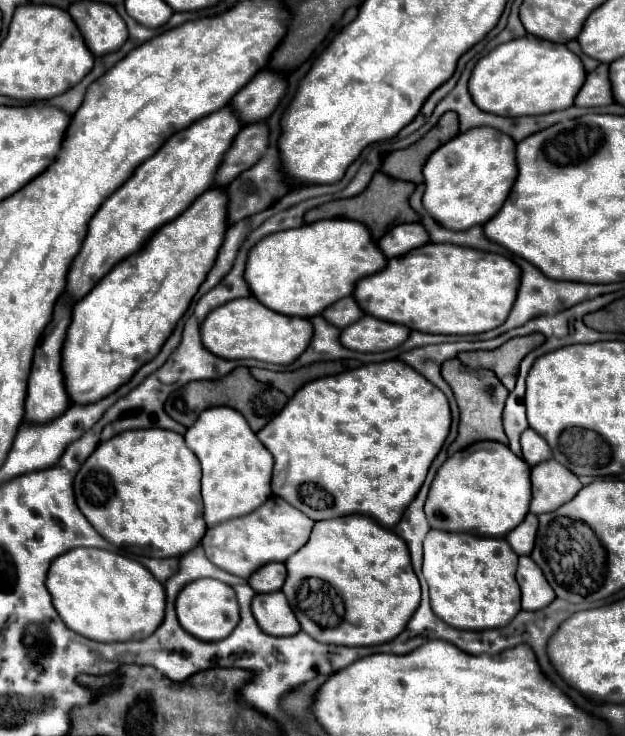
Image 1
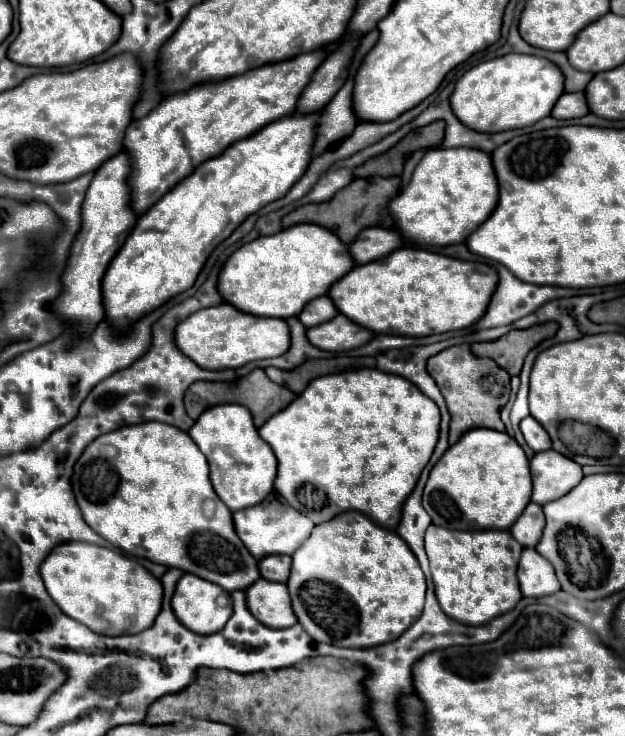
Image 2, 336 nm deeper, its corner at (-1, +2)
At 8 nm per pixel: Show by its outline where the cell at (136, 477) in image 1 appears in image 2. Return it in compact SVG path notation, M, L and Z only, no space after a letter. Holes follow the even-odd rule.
M144 422L122 426L114 432L98 436L92 444L88 444L74 466L72 490L84 520L94 528L94 532L98 532L106 542L130 556L148 558L156 564L196 574L208 582L222 586L226 592L246 590L246 586L260 578L256 558L246 550L234 530L232 512L214 492L206 456L198 450L198 446L194 446L194 442L190 442L190 436L184 430L162 422ZM206 498L212 498L218 504L214 518L206 518L202 514L202 502Z

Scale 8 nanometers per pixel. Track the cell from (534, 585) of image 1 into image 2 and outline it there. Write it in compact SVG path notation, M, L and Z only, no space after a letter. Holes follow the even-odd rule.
M524 548L518 566L518 580L522 596L540 598L560 590L560 582L554 574L554 566L542 558L534 548Z

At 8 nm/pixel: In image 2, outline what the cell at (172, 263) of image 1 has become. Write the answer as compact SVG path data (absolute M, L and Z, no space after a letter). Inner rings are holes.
M288 114L270 122L250 138L230 144L218 158L202 162L178 186L146 210L124 246L118 250L102 280L104 308L110 322L126 326L172 296L188 290L200 274L208 254L228 238L250 214L286 196L302 178L316 140L320 114Z

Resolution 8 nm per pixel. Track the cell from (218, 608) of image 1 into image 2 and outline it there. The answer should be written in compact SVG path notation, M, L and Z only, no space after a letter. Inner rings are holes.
M184 574L176 584L172 610L188 630L194 630L198 634L212 634L222 630L222 626L228 622L232 614L232 600L230 600L230 592L222 590L220 586L214 586L212 582L206 582L194 574Z

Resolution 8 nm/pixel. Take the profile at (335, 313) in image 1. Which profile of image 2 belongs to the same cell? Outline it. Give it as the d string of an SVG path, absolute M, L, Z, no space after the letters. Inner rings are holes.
M320 296L320 298L314 298L312 302L308 302L304 306L304 310L298 314L298 320L306 328L310 328L310 326L318 326L318 324L334 318L336 314L338 314L338 310L330 302L330 298L328 296Z

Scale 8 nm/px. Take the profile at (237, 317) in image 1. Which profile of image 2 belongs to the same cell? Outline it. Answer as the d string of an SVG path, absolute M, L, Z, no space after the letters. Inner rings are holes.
M222 302L218 306L198 310L186 320L178 322L174 330L174 344L184 356L188 356L200 368L226 370L240 368L254 360L284 354L286 346L290 346L290 330L286 330L286 322L280 318L260 318L244 314L234 306Z

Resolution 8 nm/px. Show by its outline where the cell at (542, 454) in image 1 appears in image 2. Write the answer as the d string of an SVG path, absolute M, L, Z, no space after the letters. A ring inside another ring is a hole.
M526 416L526 418L520 422L520 430L522 430L528 446L530 446L534 452L542 452L542 450L550 450L550 448L552 448L552 442L550 442L548 432L546 432L532 416Z

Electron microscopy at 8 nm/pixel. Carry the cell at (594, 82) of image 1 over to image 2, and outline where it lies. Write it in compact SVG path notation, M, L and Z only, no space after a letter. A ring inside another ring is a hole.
M570 92L562 94L552 108L552 116L558 120L570 120L570 118L580 118L588 114L588 104L584 92Z

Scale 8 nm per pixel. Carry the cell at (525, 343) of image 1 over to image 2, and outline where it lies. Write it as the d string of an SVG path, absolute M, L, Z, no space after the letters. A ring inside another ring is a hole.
M546 322L546 324L526 328L526 330L510 330L506 336L498 338L498 340L472 344L472 352L476 356L492 358L502 368L506 368L510 372L510 376L516 376L522 370L526 354L534 346L538 346L542 340L552 338L558 332L558 328L560 326L556 322Z

